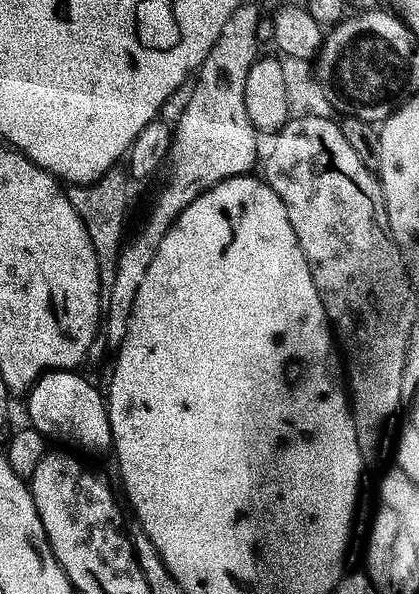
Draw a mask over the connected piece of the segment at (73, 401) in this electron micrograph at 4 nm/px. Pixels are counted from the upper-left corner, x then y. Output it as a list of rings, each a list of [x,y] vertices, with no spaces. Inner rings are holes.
[[[49,371],[28,392],[26,402],[27,422],[53,444],[63,445],[77,452],[89,451],[92,455],[104,455],[107,451],[109,454],[113,450],[112,426],[105,396],[90,380],[83,379],[80,373]]]

